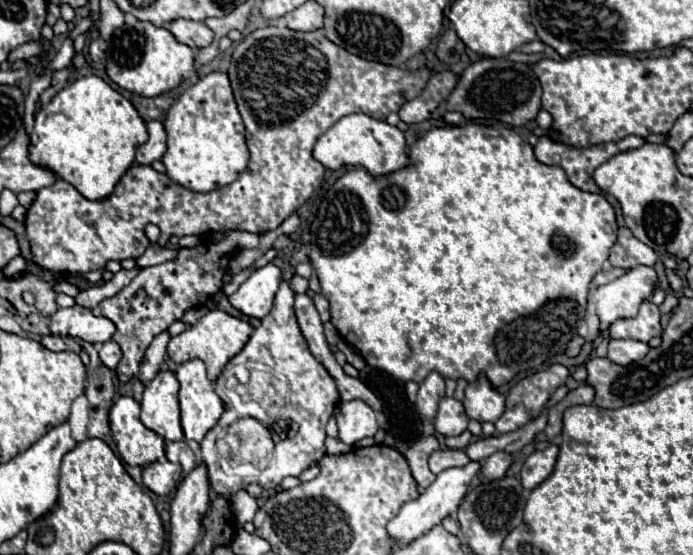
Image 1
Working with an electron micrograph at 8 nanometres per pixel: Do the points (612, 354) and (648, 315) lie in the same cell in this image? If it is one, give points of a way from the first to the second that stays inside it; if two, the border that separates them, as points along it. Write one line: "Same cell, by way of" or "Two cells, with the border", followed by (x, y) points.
Two cells, with the border (610, 337), (616, 339), (633, 339), (639, 340), (639, 342), (649, 343)

